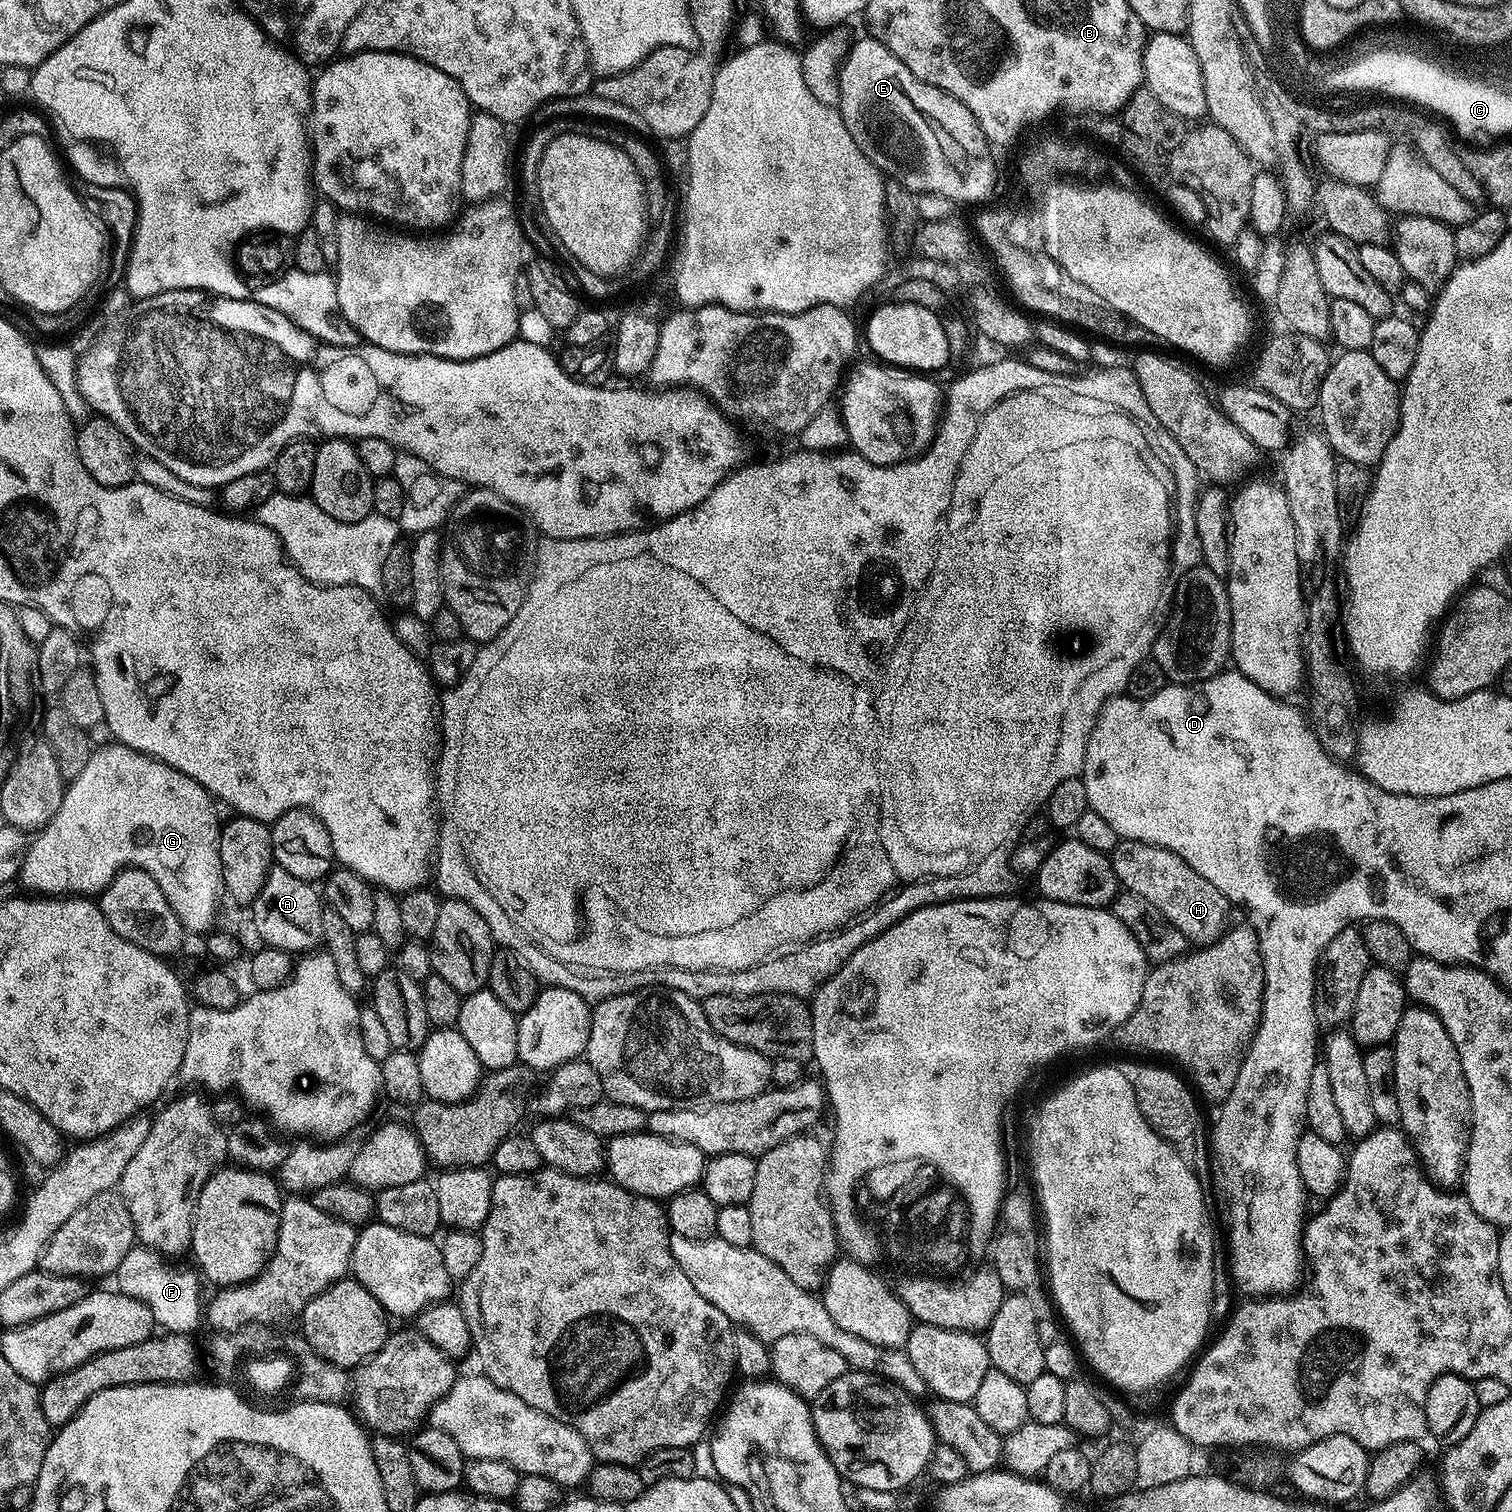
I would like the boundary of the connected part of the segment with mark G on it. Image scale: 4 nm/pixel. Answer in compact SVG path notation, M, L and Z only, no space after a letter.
M119 742L107 743L102 745L101 748L99 745L93 751L86 762L86 766L82 766L82 774L78 774L78 778L74 778L65 787L62 806L58 806L54 818L50 818L50 822L31 837L28 853L18 877L19 883L29 893L39 894L44 898L63 898L65 896L92 898L103 892L104 887L124 868L141 868L150 874L150 878L154 878L154 882L158 882L162 894L166 894L166 902L170 902L174 914L180 919L184 929L189 933L211 933L217 927L216 911L220 908L220 896L222 900L225 895L224 879L222 878L222 858L220 857L220 829L222 824L221 821L216 821L216 812L212 809L212 804L214 805L213 797L208 795L208 792L201 784L194 782L194 778L174 770L170 765L162 763L161 760L155 760L152 756L143 756L138 750Z

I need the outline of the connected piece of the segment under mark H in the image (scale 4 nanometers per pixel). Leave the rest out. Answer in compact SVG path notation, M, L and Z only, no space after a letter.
M1117 839L1110 859L1119 887L1138 894L1164 919L1165 925L1173 924L1186 939L1193 940L1193 945L1213 944L1224 935L1229 923L1228 900L1198 870L1190 870L1178 854L1137 840Z

